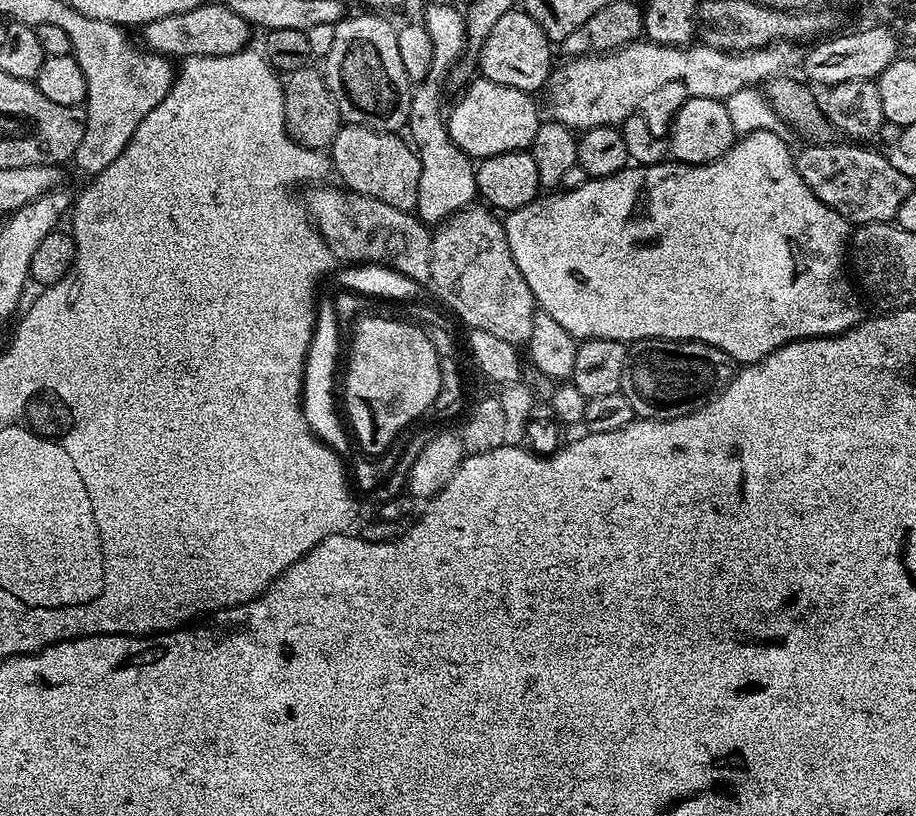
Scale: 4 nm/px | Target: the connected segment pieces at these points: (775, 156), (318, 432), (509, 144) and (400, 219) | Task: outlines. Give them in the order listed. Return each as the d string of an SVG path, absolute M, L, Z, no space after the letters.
M758 130L757 132L749 132L741 135L736 143L733 144L732 148L726 150L726 154L722 154L722 158L718 158L714 162L706 162L705 164L681 164L678 160L668 158L659 164L629 166L613 176L589 178L587 182L574 190L552 190L547 194L541 194L526 206L507 213L503 217L503 222L504 229L506 230L506 238L510 242L510 254L514 254L514 262L518 266L518 270L522 270L522 278L526 278L526 286L530 286L539 311L548 312L550 318L554 318L554 322L559 322L571 336L576 337L577 341L593 340L594 338L623 340L625 342L634 340L697 340L698 342L706 342L710 346L718 346L718 350L725 352L732 361L740 366L757 364L758 361L767 358L774 350L778 350L795 340L809 340L815 336L837 336L838 333L850 330L853 326L859 324L862 319L862 313L860 313L861 297L858 295L853 281L851 279L848 281L844 277L844 268L846 272L846 257L850 252L849 222L846 218L842 218L842 214L830 210L830 206L826 206L826 202L822 202L817 198L814 190L810 190L810 186L806 186L806 182L802 182L802 174L798 174L798 170L796 169L796 156L794 152L788 149L787 144L780 135L781 133L779 131L767 132L766 130Z
M321 295L317 299L315 328L311 334L310 346L307 347L304 363L303 394L301 396L303 416L312 433L337 456L344 458L347 457L350 446L352 447L352 440L345 428L337 399L336 402L334 400L334 378L336 376L337 379L338 356L340 354L341 357L342 354L340 335L342 335L342 329L337 320L334 299L331 295Z
M477 79L476 88L468 92L468 96L460 96L446 112L448 137L468 156L477 161L490 158L494 154L522 152L531 149L534 134L538 134L538 126L542 115L529 93L514 90L514 86L502 86L498 82Z
M324 186L309 187L312 189L308 192L306 211L337 261L348 260L344 262L352 266L383 264L423 286L431 281L432 232L423 220L412 212L386 206L386 202L350 192L343 186L320 187Z

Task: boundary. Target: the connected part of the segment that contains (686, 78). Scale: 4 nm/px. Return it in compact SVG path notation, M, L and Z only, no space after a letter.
M641 38L613 52L601 52L565 59L565 64L557 63L553 67L546 85L548 92L548 108L551 119L566 125L573 130L597 128L607 124L619 126L626 118L641 116L650 127L664 130L676 117L676 111L690 98L715 98L724 100L734 90L763 85L765 82L781 75L788 56L783 47L769 46L755 48L749 52L723 52L712 48L709 44L693 43L691 46L675 44L654 44L647 38Z

